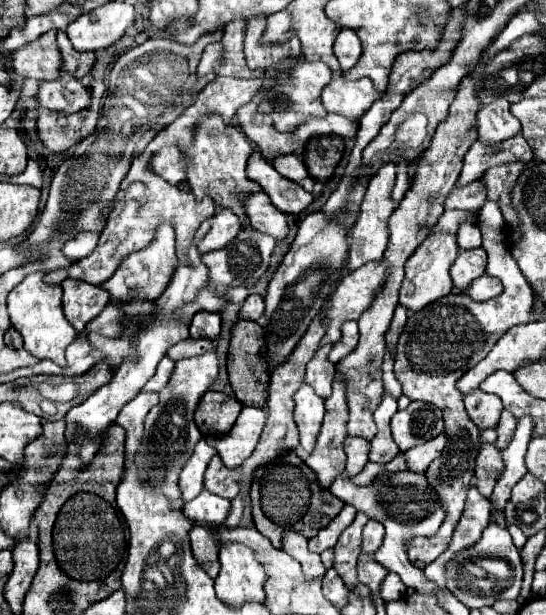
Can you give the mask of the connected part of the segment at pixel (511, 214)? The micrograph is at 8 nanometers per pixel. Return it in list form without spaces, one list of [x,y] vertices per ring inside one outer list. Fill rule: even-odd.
[[[505,163],[499,167],[489,167],[485,171],[485,175],[479,179],[485,187],[487,187],[487,197],[495,203],[499,203],[503,217],[509,225],[513,225],[517,221],[517,213],[511,207],[511,199],[509,199],[509,191],[513,187],[513,183],[517,181],[517,177],[523,171],[523,163]]]

